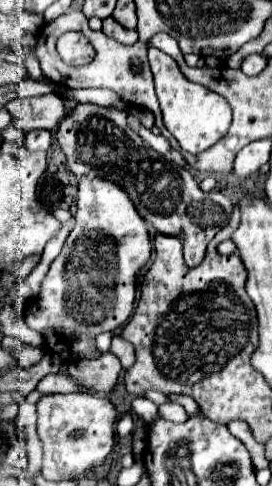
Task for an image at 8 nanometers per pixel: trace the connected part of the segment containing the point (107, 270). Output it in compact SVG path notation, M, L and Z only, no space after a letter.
M82 175L76 197L76 227L42 281L40 297L26 303L24 321L42 333L50 351L62 359L94 359L94 337L122 327L136 297L136 273L150 259L150 235L130 195L114 181Z

